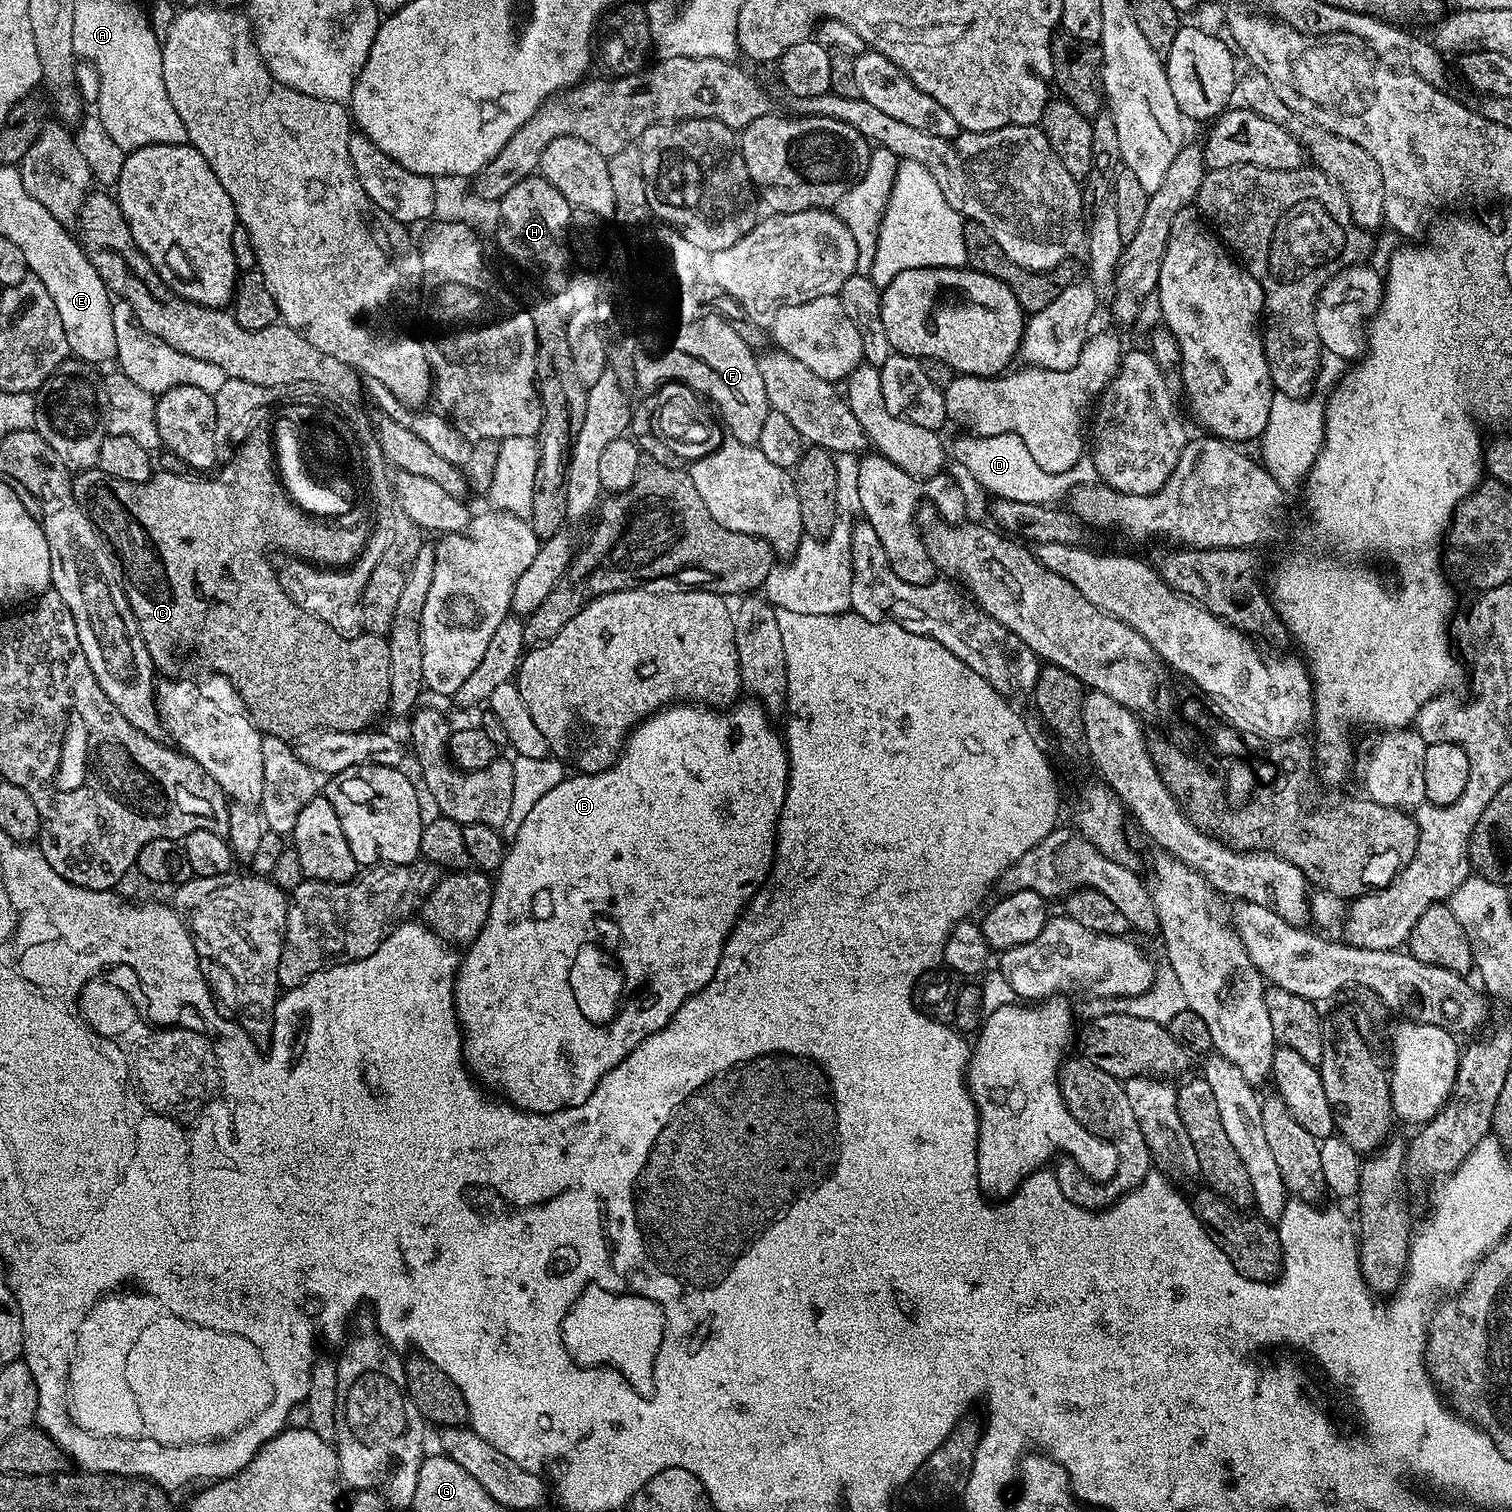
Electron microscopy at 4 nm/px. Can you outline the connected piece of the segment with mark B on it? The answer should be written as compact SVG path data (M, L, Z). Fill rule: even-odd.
M681 702L662 708L648 719L641 720L629 732L624 750L620 753L620 759L611 768L607 768L605 772L572 774L562 782L558 782L558 786L554 786L554 790L549 790L532 807L530 814L526 814L526 822L522 822L522 827L518 830L516 839L507 845L500 871L495 873L494 876L490 914L486 918L486 926L482 926L478 938L474 938L474 942L467 945L460 962L460 969L456 972L454 1002L456 1003L456 1017L460 1023L460 1031L464 1034L464 1063L468 1065L469 1072L485 1089L493 1090L492 1088L497 1088L504 1095L501 1097L513 1108L519 1108L521 1112L550 1114L551 1112L560 1112L563 1108L582 1106L582 1102L586 1102L586 1098L590 1098L590 1094L594 1094L598 1082L607 1072L614 1070L614 1066L618 1066L618 1062L626 1059L642 1041L650 1038L650 1034L665 1028L672 1021L672 1015L694 994L698 994L704 989L710 982L710 978L714 978L714 970L718 970L718 962L724 949L725 940L732 933L732 927L740 919L741 912L756 897L756 891L759 890L761 884L766 882L768 871L772 868L772 860L776 856L776 826L780 822L782 806L788 789L788 749L781 733L772 729L772 724L768 721L770 719L769 713L759 703L744 703L737 703L727 710L717 710L707 706L697 706L692 702Z

